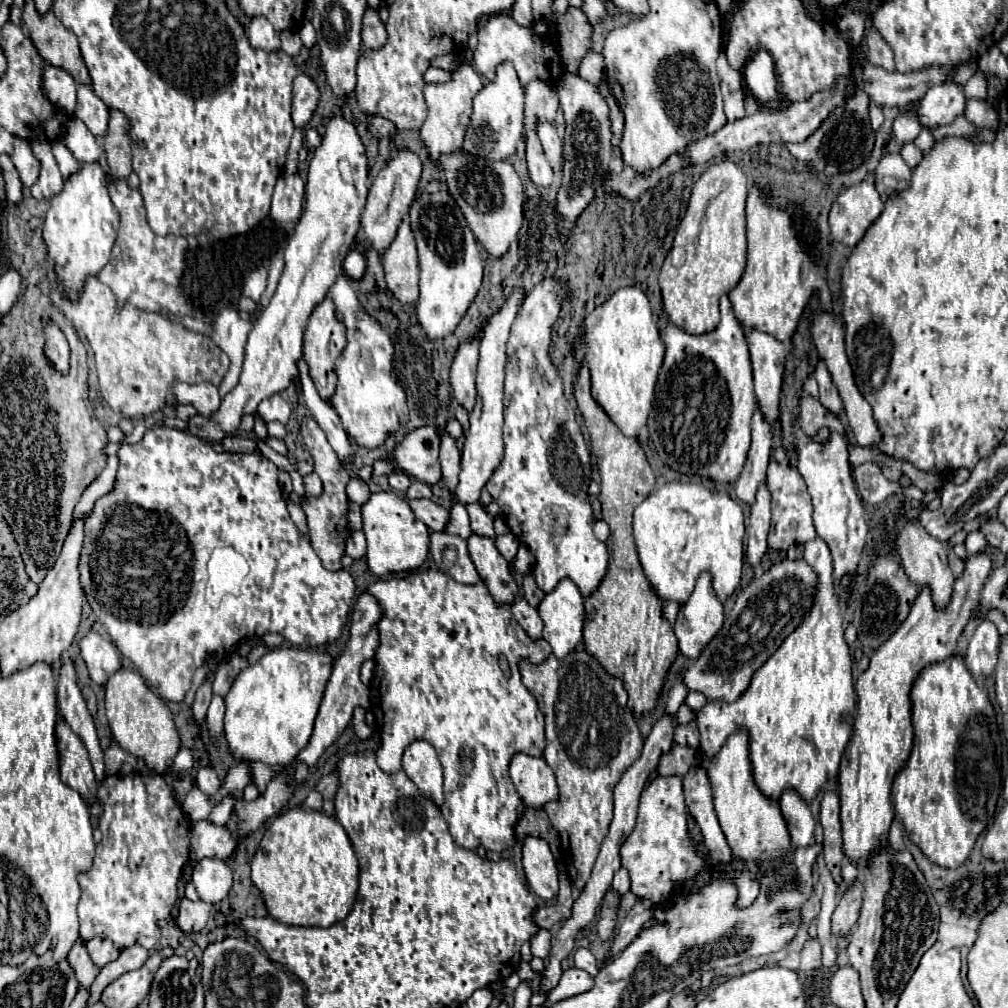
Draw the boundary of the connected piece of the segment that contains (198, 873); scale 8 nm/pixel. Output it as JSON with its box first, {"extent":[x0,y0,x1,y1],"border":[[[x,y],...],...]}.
{"extent":[193,858,233,904],"border":[[[203,858],[193,868],[193,884],[197,888],[197,894],[203,902],[217,904],[221,902],[233,882],[233,874],[227,862],[221,862],[219,858]]]}

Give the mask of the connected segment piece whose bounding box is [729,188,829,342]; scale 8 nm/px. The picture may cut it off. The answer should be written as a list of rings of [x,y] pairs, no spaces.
[[[749,188],[747,198],[747,242],[747,268],[741,282],[729,292],[733,312],[745,332],[759,330],[787,342],[793,336],[813,290],[825,288],[825,294],[829,294],[829,288],[817,264],[811,262],[805,250],[801,250],[789,214],[767,206],[757,188]]]

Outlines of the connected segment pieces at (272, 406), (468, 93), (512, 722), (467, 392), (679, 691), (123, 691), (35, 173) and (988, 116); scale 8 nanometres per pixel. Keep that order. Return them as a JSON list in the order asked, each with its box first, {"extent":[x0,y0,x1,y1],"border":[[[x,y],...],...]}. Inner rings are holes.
[{"extent":[257,394,291,424],"border":[[[273,394],[271,398],[265,398],[261,402],[261,406],[257,408],[259,416],[265,420],[265,422],[271,422],[271,420],[277,420],[281,424],[285,424],[289,420],[289,414],[291,414],[291,408],[289,404],[279,396],[279,394]]]},{"extent":[419,50,483,164],"border":[[[467,50],[467,54],[465,54],[465,64],[461,64],[457,70],[453,70],[451,82],[425,86],[425,100],[429,106],[429,114],[423,122],[423,126],[419,128],[419,134],[421,134],[423,144],[429,150],[429,158],[435,164],[439,164],[437,160],[441,154],[451,154],[461,148],[461,142],[463,142],[463,136],[465,136],[465,130],[467,130],[469,118],[471,118],[471,100],[481,88],[483,88],[483,80],[471,64],[471,50]]]},{"extent":[367,570,551,852],"border":[[[419,570],[413,572],[405,578],[391,578],[391,580],[379,580],[375,584],[371,584],[367,588],[367,592],[371,596],[375,596],[375,600],[379,602],[379,606],[383,608],[383,616],[377,624],[379,630],[379,646],[375,650],[375,670],[373,670],[373,678],[371,678],[371,706],[373,706],[373,714],[375,714],[375,722],[381,734],[381,748],[377,750],[377,764],[381,770],[385,770],[387,774],[395,774],[401,770],[401,756],[403,750],[413,742],[413,740],[427,740],[435,746],[439,760],[443,767],[444,778],[444,804],[441,806],[441,812],[449,824],[449,832],[453,836],[453,840],[457,842],[457,846],[463,848],[479,848],[483,846],[485,850],[493,850],[493,852],[503,852],[505,848],[515,844],[515,824],[523,812],[523,802],[519,798],[519,794],[515,792],[515,786],[509,778],[509,758],[517,752],[525,752],[525,754],[533,754],[533,756],[541,756],[541,750],[545,748],[545,730],[543,730],[543,714],[537,706],[537,700],[529,694],[529,690],[525,690],[523,682],[521,682],[521,674],[517,674],[517,658],[527,658],[531,662],[543,662],[547,656],[551,656],[551,646],[549,642],[545,642],[545,638],[533,640],[527,636],[527,632],[517,624],[517,620],[511,616],[511,606],[509,604],[497,604],[493,600],[493,596],[489,594],[487,586],[483,582],[477,584],[459,584],[455,582],[449,574],[439,572],[439,570]],[[501,656],[507,660],[509,670],[503,672],[499,660]],[[465,752],[469,752],[469,766],[463,766],[463,756]]]},{"extent":[451,338,479,412],"border":[[[473,338],[471,342],[465,342],[451,364],[451,388],[457,398],[457,402],[471,412],[475,406],[475,372],[479,362],[479,338]]]},{"extent":[665,682,689,714],"border":[[[683,682],[675,684],[671,688],[671,692],[669,692],[669,700],[667,700],[667,708],[665,710],[673,710],[673,714],[675,714],[679,710],[679,706],[685,702],[687,694],[689,694],[689,688]]]},{"extent":[105,668,181,774],"border":[[[123,668],[117,674],[113,674],[113,678],[109,678],[105,686],[105,708],[109,728],[119,746],[129,750],[137,758],[145,760],[145,764],[153,772],[167,774],[171,770],[173,758],[181,748],[181,738],[167,702],[147,686],[141,674],[129,668]]]},{"extent":[11,138,41,186],"border":[[[15,138],[11,160],[13,160],[15,168],[19,170],[21,182],[23,182],[25,186],[33,186],[33,184],[37,182],[37,178],[39,178],[41,166],[39,166],[37,156],[35,156],[33,150],[31,150],[31,142],[25,140],[25,138]]]},{"extent":[965,100,997,130],"border":[[[969,100],[965,118],[969,122],[973,122],[977,128],[981,128],[981,126],[987,130],[997,128],[997,110],[993,106],[989,106],[985,100]]]}]

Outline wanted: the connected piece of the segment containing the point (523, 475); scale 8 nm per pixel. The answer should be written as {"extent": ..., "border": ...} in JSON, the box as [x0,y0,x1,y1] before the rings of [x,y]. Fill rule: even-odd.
{"extent":[485,280,609,596],"border":[[[543,280],[531,294],[527,294],[511,326],[507,348],[515,350],[519,396],[505,406],[505,458],[485,488],[499,504],[509,530],[515,538],[519,538],[519,542],[529,546],[535,556],[533,576],[537,586],[543,592],[551,592],[559,580],[569,578],[577,584],[583,596],[589,596],[607,574],[609,552],[607,546],[593,534],[595,520],[587,500],[587,486],[591,480],[589,450],[579,424],[575,422],[573,408],[563,396],[561,378],[547,354],[563,296],[565,288],[561,288],[557,280]],[[539,362],[553,368],[553,392],[547,388],[547,378],[537,368]],[[539,404],[545,404],[549,410],[545,424],[539,424],[535,418]]]}

